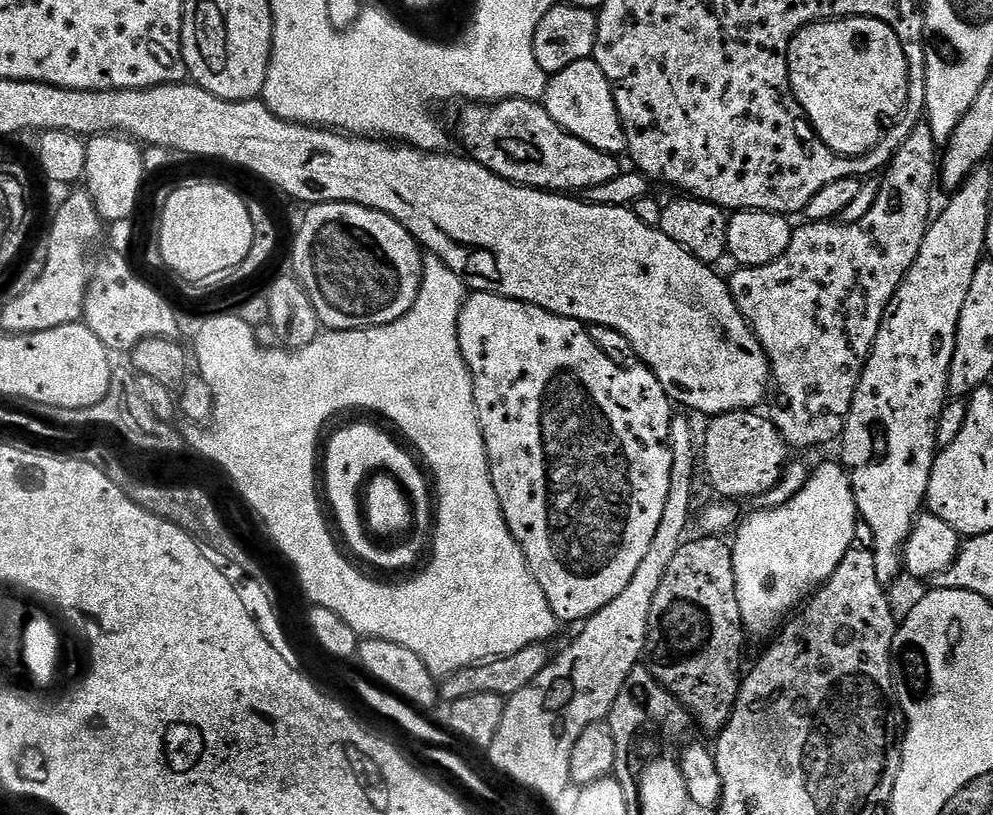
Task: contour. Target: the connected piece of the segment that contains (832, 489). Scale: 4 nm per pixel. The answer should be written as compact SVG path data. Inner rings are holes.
M835 463L813 467L806 486L802 486L802 490L798 490L798 494L794 494L790 502L777 508L765 507L764 512L756 512L750 517L747 515L735 529L736 541L731 541L730 547L734 562L738 606L745 633L752 635L753 632L756 636L771 637L781 621L793 610L799 609L816 589L826 583L830 574L838 570L838 562L846 558L846 550L850 550L850 542L854 542L858 513L854 502L854 490L847 471L843 463Z

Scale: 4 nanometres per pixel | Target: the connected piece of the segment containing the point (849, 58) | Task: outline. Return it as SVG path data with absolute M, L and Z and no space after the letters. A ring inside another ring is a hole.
M865 16L840 17L839 20L817 21L815 24L809 24L791 40L787 64L791 72L792 93L798 98L799 105L802 106L804 113L807 114L812 128L822 138L824 144L830 146L840 156L852 157L868 153L880 141L887 128L899 119L908 104L909 66L906 62L905 51L902 50L902 44L898 41L898 36L894 33L893 28L880 19L868 19Z

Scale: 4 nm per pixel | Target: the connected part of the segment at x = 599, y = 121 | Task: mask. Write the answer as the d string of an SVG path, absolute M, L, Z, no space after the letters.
M595 60L574 62L574 66L566 66L566 70L550 77L542 103L550 118L554 118L562 130L574 138L582 138L586 146L594 146L594 150L602 150L617 158L627 153L626 134L614 102L612 87L606 74L602 74L602 66L598 66Z

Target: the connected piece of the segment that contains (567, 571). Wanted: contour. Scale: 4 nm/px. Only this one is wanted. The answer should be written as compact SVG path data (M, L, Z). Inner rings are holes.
M472 292L465 299L460 311L458 338L462 358L472 372L474 402L480 433L486 446L490 478L494 482L494 494L498 494L498 502L502 506L506 526L518 542L528 563L528 569L534 574L538 586L542 586L546 594L546 602L550 602L550 610L554 610L557 621L564 623L565 620L566 623L572 624L575 620L577 622L589 620L595 612L602 610L602 606L614 602L614 598L618 598L618 594L622 594L626 586L630 586L630 578L634 578L634 570L638 570L646 550L650 550L650 542L654 542L654 533L658 530L662 510L666 510L666 494L670 494L672 447L668 444L668 435L674 415L674 405L649 368L617 366L614 362L610 362L610 358L606 358L606 354L602 354L594 338L590 338L587 327L580 321L559 316L550 310L542 310L521 300L506 298L493 292Z

